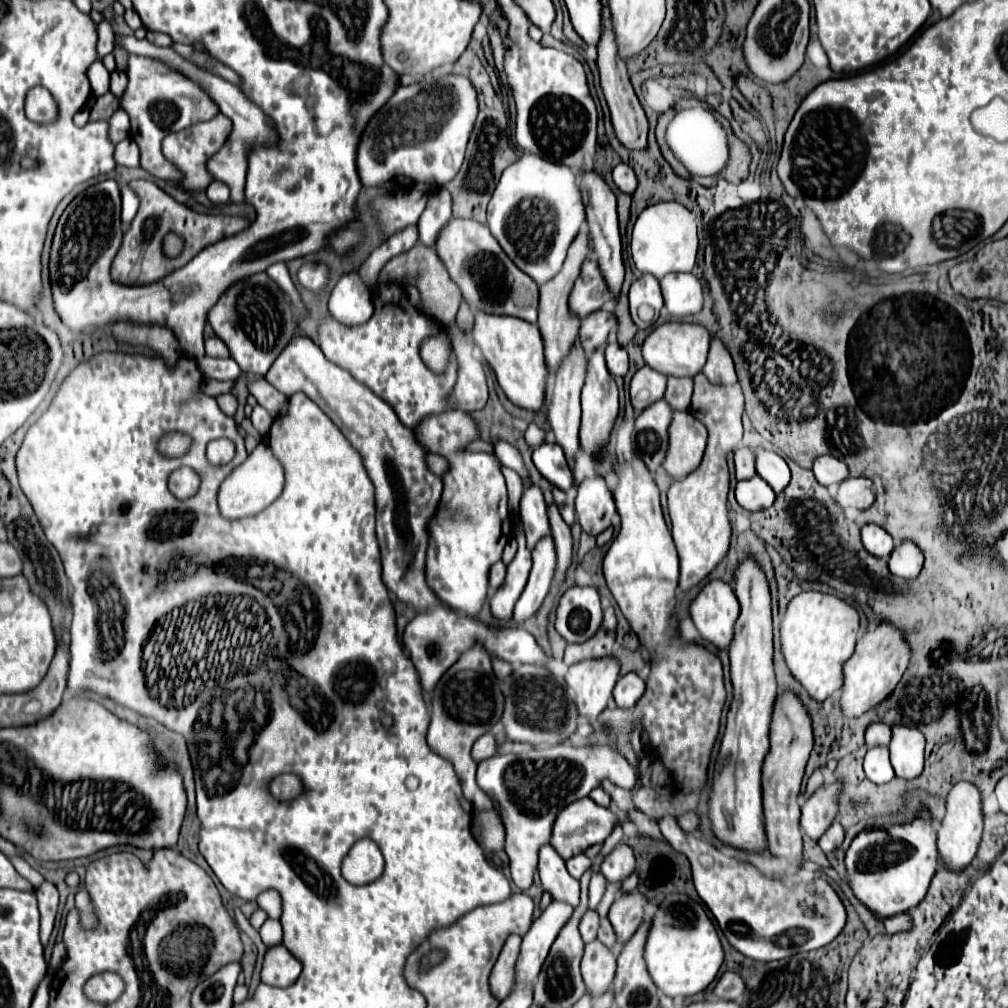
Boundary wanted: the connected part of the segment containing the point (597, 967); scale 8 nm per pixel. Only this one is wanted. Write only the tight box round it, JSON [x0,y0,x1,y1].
[582,939,616,999]

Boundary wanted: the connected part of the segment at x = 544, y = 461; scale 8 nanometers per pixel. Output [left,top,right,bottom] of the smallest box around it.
[532,443,572,491]

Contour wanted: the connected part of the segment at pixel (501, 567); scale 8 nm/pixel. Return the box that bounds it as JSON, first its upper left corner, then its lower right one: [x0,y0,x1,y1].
[490,561,506,591]

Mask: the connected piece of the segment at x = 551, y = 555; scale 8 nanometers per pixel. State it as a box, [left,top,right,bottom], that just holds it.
[514,537,556,623]

